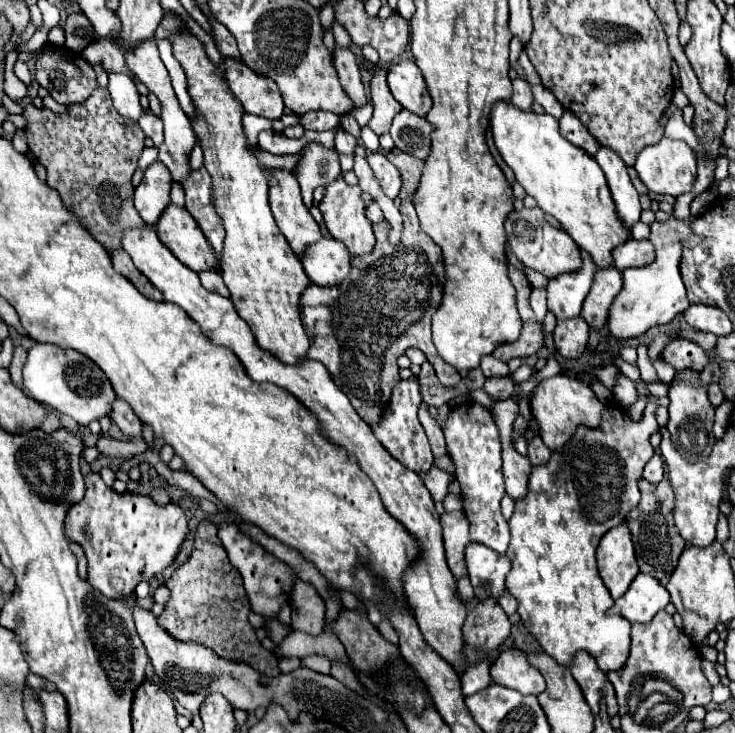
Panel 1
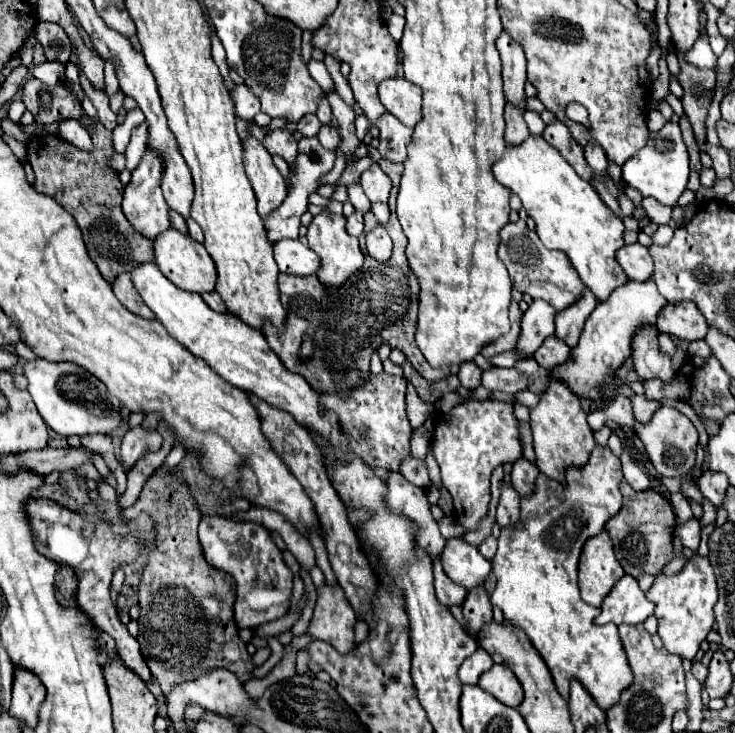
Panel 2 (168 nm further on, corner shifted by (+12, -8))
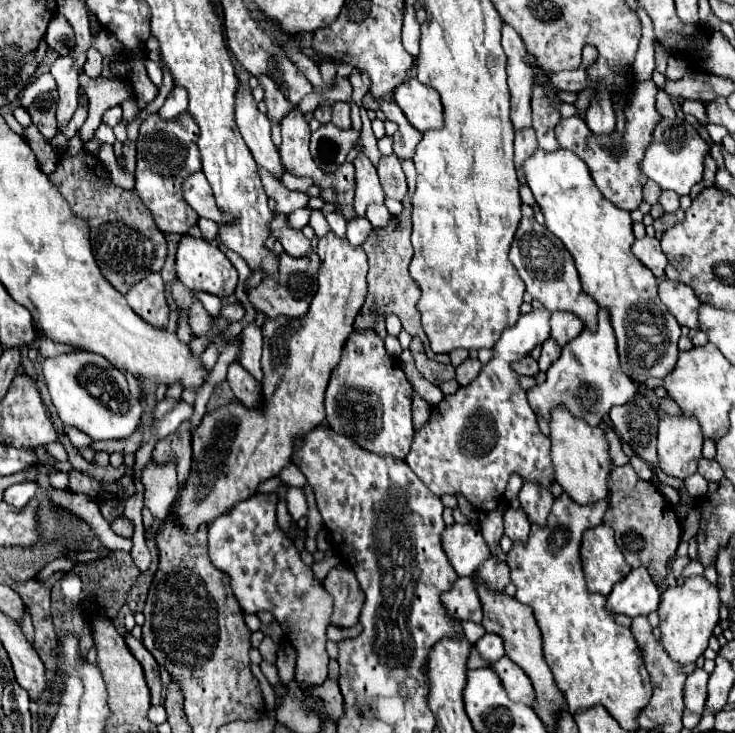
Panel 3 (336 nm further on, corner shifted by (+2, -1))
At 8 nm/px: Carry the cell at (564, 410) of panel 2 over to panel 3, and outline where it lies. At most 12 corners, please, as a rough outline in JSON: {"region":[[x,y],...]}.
{"region":[[566,407],[550,417],[558,485],[576,503],[608,497],[600,427]]}

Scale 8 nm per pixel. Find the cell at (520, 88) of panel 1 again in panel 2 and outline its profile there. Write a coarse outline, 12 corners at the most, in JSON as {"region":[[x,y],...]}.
{"region":[[506,104],[506,144],[528,138],[524,112]]}

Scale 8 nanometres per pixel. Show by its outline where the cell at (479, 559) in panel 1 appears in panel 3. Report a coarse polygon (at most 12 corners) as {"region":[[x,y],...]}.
{"region":[[454,523],[442,549],[460,577],[490,557],[480,529]]}

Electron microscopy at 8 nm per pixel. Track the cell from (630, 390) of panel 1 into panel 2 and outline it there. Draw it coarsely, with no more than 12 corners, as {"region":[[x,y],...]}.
{"region":[[632,396],[634,416],[640,424],[648,424],[660,402]]}

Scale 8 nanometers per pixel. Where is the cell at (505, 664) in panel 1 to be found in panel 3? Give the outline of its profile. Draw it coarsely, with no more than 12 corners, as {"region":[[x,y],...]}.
{"region":[[508,657],[496,661],[508,697],[532,705],[536,699],[528,675]]}

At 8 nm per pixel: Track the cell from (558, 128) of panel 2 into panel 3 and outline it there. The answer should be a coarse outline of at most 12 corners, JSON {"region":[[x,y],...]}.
{"region":[[636,83],[624,133],[594,137],[578,115],[556,127],[560,147],[588,165],[618,209],[642,203],[640,163],[662,119],[658,87]]}

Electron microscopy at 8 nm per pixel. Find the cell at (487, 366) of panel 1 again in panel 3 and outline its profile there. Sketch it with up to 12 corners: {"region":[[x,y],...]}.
{"region":[[466,359],[456,367],[456,381],[468,385],[478,377],[482,363]]}

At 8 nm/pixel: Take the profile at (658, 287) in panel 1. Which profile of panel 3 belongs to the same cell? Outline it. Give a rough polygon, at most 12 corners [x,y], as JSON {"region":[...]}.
{"region":[[606,309],[528,391],[536,415],[562,405],[588,425],[638,391],[620,371]]}

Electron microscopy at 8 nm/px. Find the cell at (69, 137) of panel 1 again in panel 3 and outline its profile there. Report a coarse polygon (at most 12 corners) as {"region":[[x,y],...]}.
{"region":[[94,155],[50,175],[88,223],[94,259],[126,295],[158,273],[164,233]]}

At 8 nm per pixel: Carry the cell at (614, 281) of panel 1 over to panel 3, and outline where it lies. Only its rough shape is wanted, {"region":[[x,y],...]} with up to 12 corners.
{"region":[[562,311],[550,317],[550,337],[564,347],[582,331],[582,321]]}

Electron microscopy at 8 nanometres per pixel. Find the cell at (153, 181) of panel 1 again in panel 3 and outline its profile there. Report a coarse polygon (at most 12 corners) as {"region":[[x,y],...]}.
{"region":[[154,113],[136,139],[136,193],[162,233],[200,219],[182,181],[202,171],[198,125]]}

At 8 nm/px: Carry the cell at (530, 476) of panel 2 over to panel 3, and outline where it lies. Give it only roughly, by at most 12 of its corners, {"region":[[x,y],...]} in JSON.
{"region":[[526,483],[518,495],[530,523],[546,525],[548,489]]}

